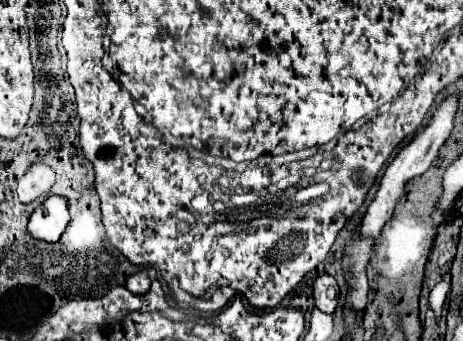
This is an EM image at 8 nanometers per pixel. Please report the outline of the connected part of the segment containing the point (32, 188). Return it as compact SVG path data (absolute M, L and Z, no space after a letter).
M36 163L30 167L30 171L20 179L18 183L18 197L20 203L32 203L38 197L46 197L54 185L54 171L44 165Z

